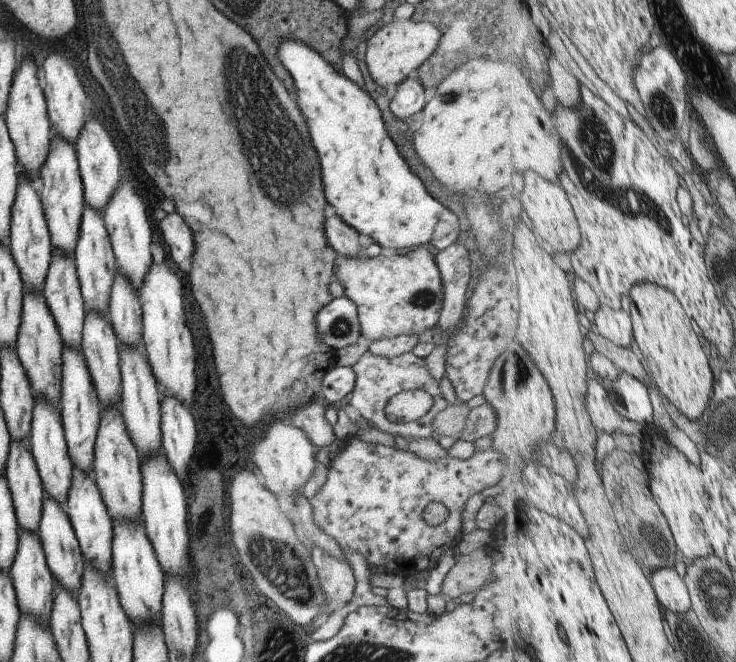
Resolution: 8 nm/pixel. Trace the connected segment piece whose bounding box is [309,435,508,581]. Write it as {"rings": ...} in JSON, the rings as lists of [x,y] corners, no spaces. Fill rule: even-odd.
{"rings":[[[354,435],[343,440],[342,450],[338,450],[338,456],[334,456],[328,466],[325,484],[309,500],[313,522],[322,532],[337,541],[342,552],[362,554],[372,574],[392,573],[398,581],[411,573],[432,569],[446,550],[453,549],[460,543],[464,536],[462,513],[466,502],[484,489],[498,484],[505,471],[508,471],[508,461],[502,458],[502,454],[492,450],[492,447],[488,450],[475,450],[470,458],[447,456],[429,461],[408,450],[364,442]],[[430,502],[442,502],[448,508],[448,519],[438,526],[430,526],[422,518],[424,507]]]}

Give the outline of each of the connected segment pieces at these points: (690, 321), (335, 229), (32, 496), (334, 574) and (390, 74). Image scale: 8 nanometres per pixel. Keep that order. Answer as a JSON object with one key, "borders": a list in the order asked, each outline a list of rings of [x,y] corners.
{"borders":[[[[658,283],[634,286],[635,336],[663,397],[692,420],[706,419],[714,394],[714,372],[700,342],[695,320],[677,294]]],[[[330,216],[326,218],[326,228],[328,228],[328,242],[330,246],[336,250],[336,254],[340,254],[342,258],[352,258],[352,256],[360,256],[360,238],[358,232],[344,224],[338,216]]],[[[10,443],[10,454],[6,462],[6,482],[10,488],[19,532],[28,530],[39,534],[38,528],[40,528],[45,496],[42,480],[28,444]]],[[[320,546],[312,548],[312,562],[316,568],[318,584],[326,594],[326,602],[342,602],[352,600],[356,586],[354,570],[349,562],[326,554]]],[[[393,18],[376,30],[376,34],[367,42],[365,62],[375,84],[387,89],[390,85],[402,84],[406,78],[414,75],[418,68],[438,50],[441,30],[434,23],[414,22]]]]}

